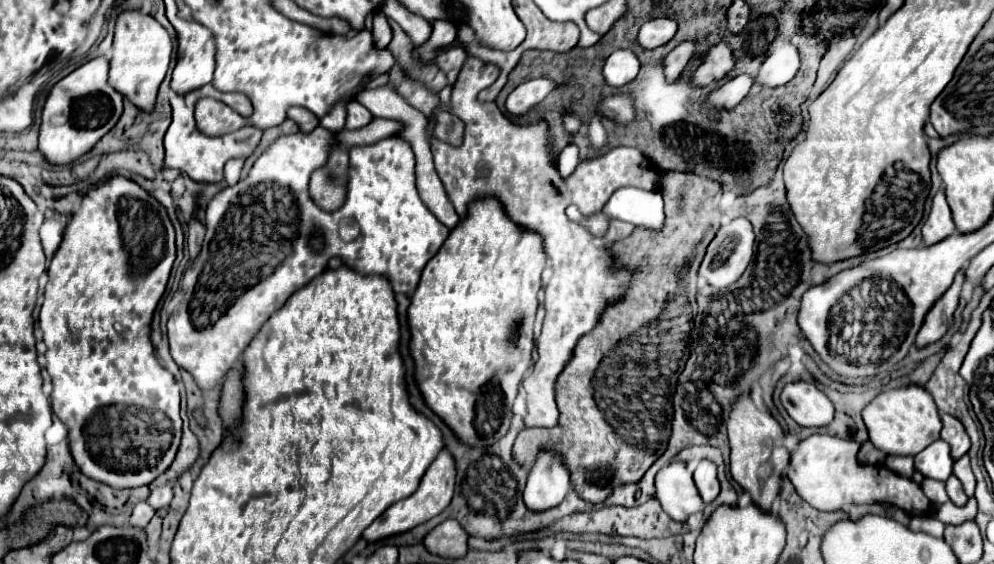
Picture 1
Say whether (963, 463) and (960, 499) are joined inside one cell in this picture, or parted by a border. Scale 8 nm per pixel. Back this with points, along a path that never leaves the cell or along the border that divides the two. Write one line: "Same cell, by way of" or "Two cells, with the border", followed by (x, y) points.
Two cells, with the border (953, 475), (955, 475), (955, 477), (957, 477), (957, 479), (961, 481), (962, 490), (965, 490), (965, 493), (968, 495), (968, 498)

